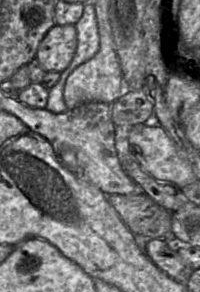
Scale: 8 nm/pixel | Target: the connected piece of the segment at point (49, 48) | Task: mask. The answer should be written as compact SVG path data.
M55 25L40 42L35 59L46 73L61 73L71 63L76 49L75 25Z

